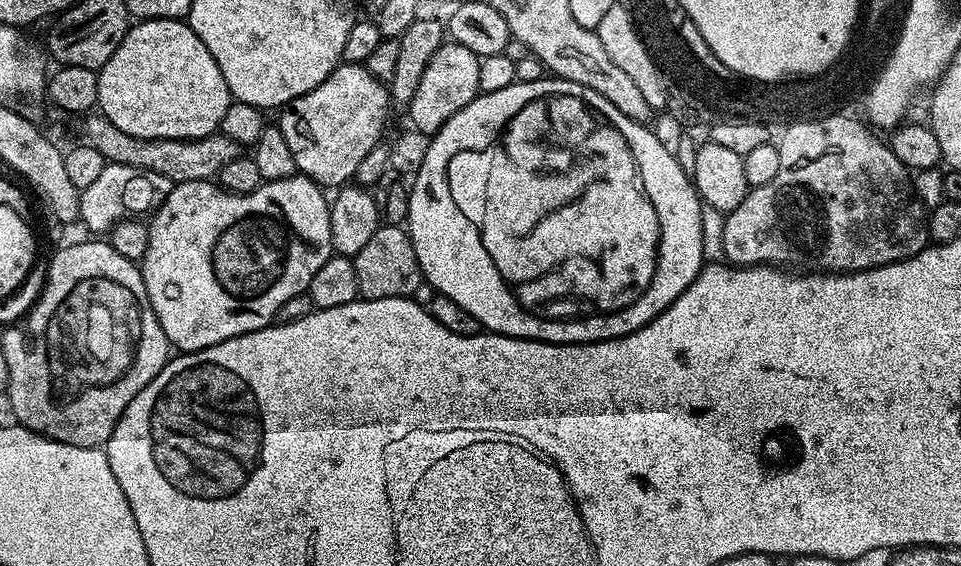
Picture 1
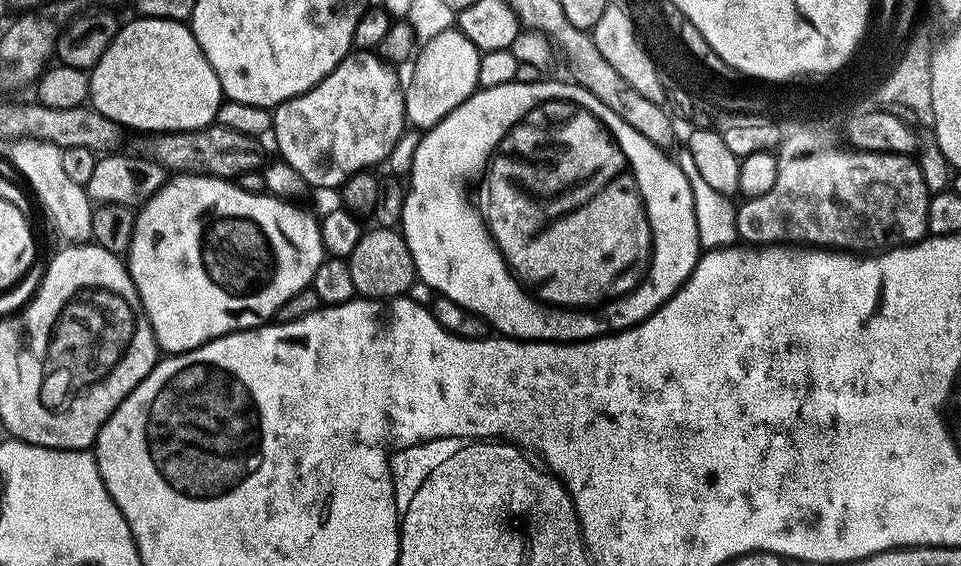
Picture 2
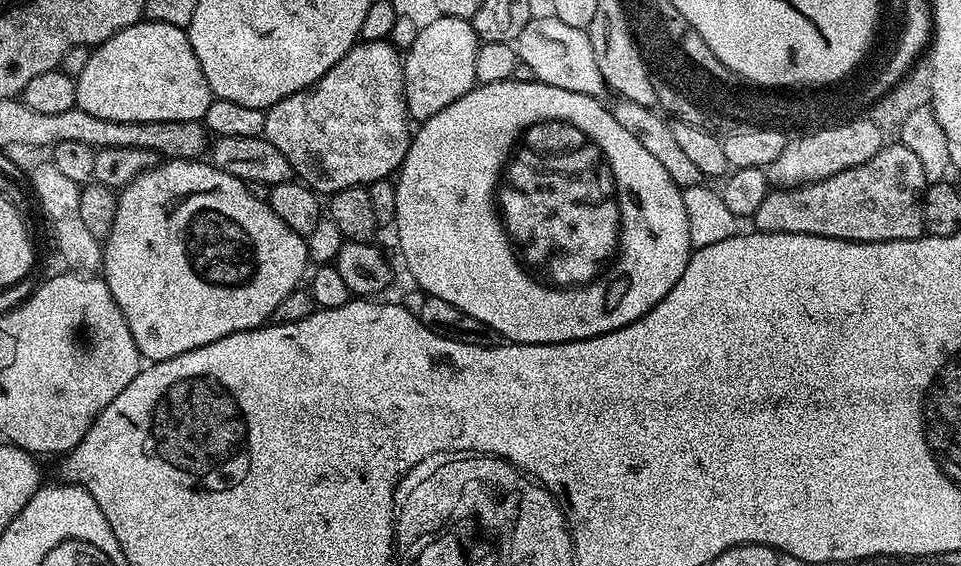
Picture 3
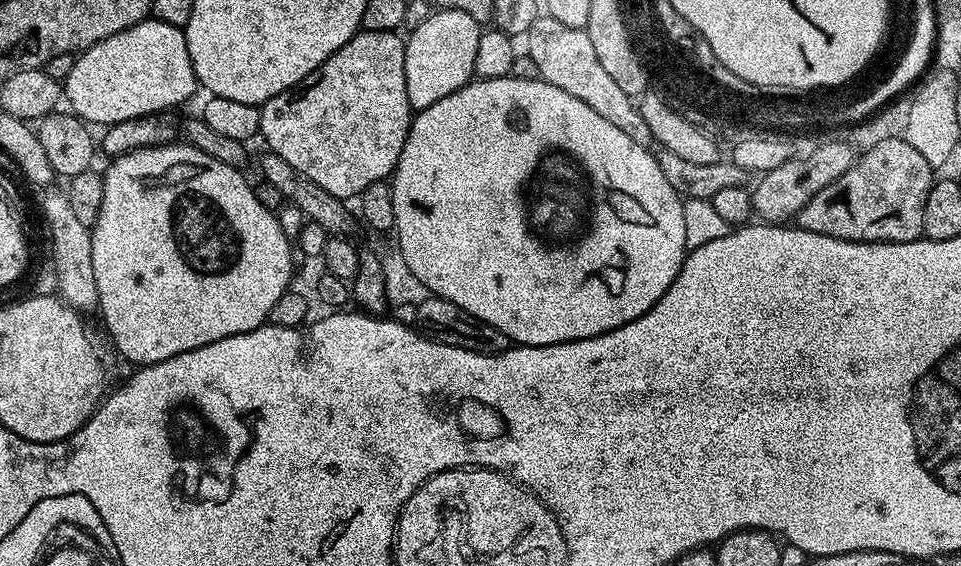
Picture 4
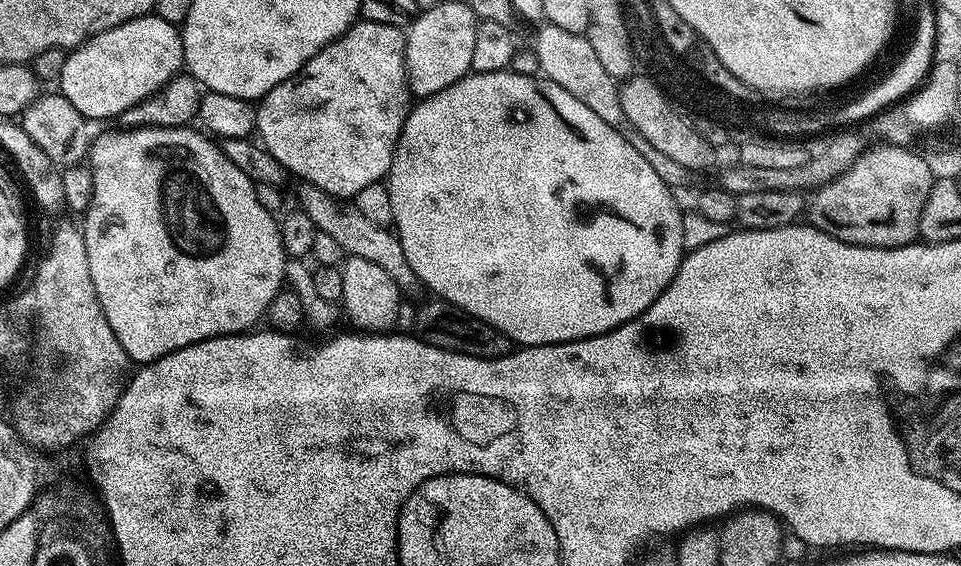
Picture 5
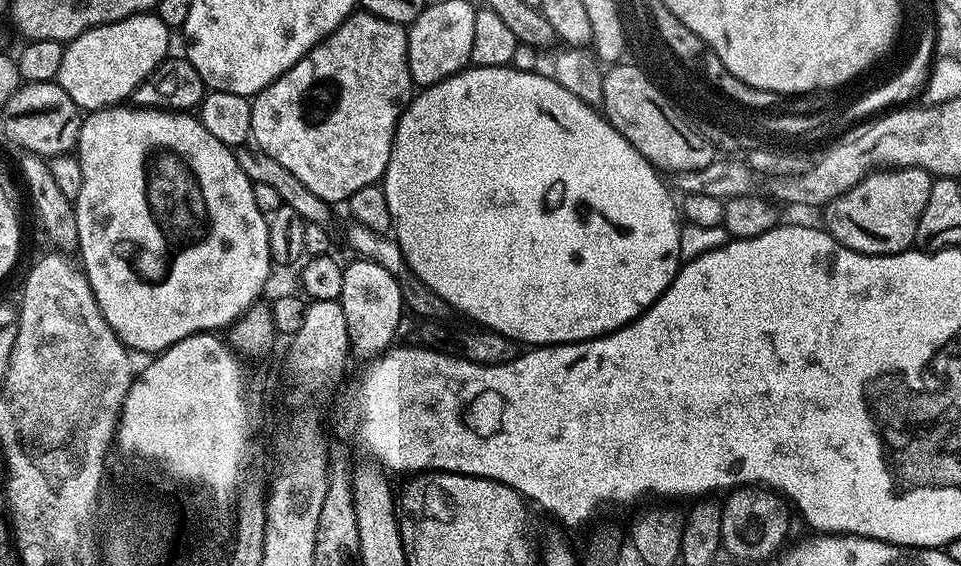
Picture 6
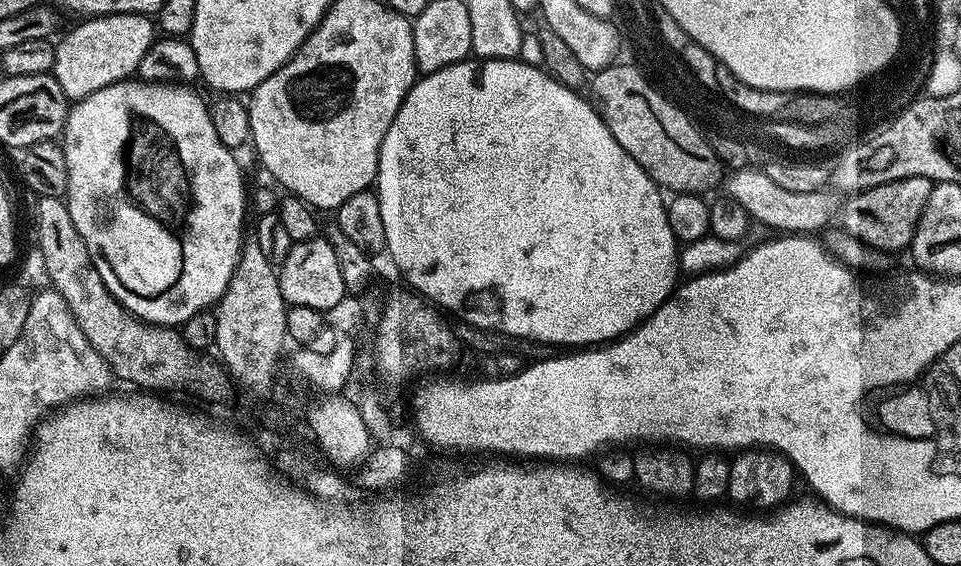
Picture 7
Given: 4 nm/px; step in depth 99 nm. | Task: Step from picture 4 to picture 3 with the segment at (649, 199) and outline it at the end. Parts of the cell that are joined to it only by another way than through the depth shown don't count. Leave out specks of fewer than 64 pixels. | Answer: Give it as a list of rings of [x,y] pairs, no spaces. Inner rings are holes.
[[[503,80],[493,84],[481,84],[470,89],[462,98],[450,102],[450,106],[446,106],[446,110],[438,110],[438,114],[423,121],[417,127],[420,128],[417,132],[415,129],[408,145],[408,152],[404,156],[404,163],[398,169],[400,180],[395,181],[396,197],[398,198],[395,224],[400,240],[399,251],[404,253],[413,278],[416,279],[416,283],[421,289],[425,288],[423,291],[427,295],[442,298],[458,310],[478,318],[478,322],[493,328],[500,333],[505,341],[514,344],[565,344],[571,340],[585,340],[618,330],[622,326],[642,318],[642,314],[649,312],[659,300],[666,298],[666,294],[670,294],[670,290],[676,285],[678,278],[682,278],[682,270],[686,270],[689,257],[684,252],[674,252],[674,250],[694,250],[690,242],[690,234],[672,234],[672,232],[690,232],[690,230],[680,230],[686,226],[686,220],[664,220],[664,214],[658,214],[660,200],[654,198],[654,194],[650,190],[650,176],[648,176],[648,170],[656,170],[657,160],[642,147],[642,142],[638,142],[638,138],[634,138],[634,134],[630,134],[630,130],[622,130],[622,122],[618,122],[618,118],[614,118],[612,111],[607,107],[603,108],[600,103],[601,101],[597,97],[578,94],[570,90],[558,90],[558,86],[550,86],[537,81]],[[544,116],[564,116],[564,122],[532,122],[532,120],[544,120]],[[476,148],[496,148],[496,152],[488,152],[488,156],[484,156],[484,152],[480,152],[480,156],[476,156]],[[520,154],[554,154],[554,164],[560,164],[560,168],[568,168],[568,170],[570,168],[640,168],[634,174],[634,182],[620,182],[620,188],[624,188],[624,233],[619,237],[619,245],[614,256],[608,253],[608,232],[616,230],[614,208],[612,206],[592,206],[590,196],[584,196],[584,204],[556,206],[556,210],[553,211],[534,208],[530,212],[530,210],[524,210],[524,196],[504,194],[504,204],[500,204],[498,224],[496,224],[496,216],[492,216],[491,211],[492,180],[496,180],[496,168],[520,166],[520,160],[552,160],[552,156],[520,156]],[[472,156],[476,156],[476,164],[480,164],[480,172],[476,172],[476,196],[468,196],[468,164],[472,164]],[[468,216],[472,216],[472,220],[476,220],[476,224],[472,224],[472,228],[476,228],[476,232],[460,232],[460,224],[464,224],[464,228],[468,228]],[[572,232],[604,232],[604,244],[588,244],[588,252],[584,252],[584,256],[596,256],[596,260],[600,260],[600,256],[604,256],[603,264],[588,264],[588,268],[604,268],[604,272],[600,272],[600,280],[596,280],[596,284],[592,284],[592,288],[588,288],[588,284],[584,284],[584,288],[576,288],[576,280],[572,280]],[[524,236],[537,236],[537,239],[532,238],[528,242],[532,247],[532,276],[524,269],[524,264],[520,261],[519,254],[516,253],[516,247],[519,246]],[[612,262],[616,266],[616,272],[608,272],[608,266]]]

